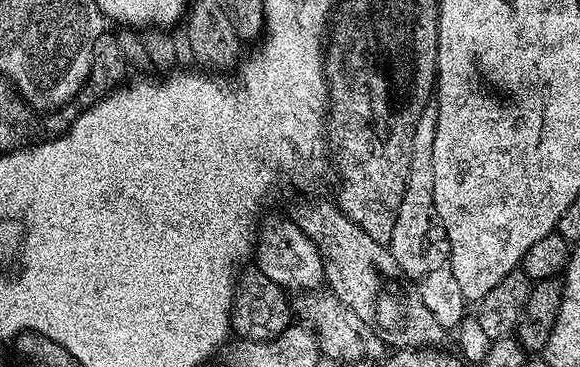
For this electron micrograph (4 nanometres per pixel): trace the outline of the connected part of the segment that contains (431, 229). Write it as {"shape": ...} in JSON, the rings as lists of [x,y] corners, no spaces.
{"shape":[[[430,104],[426,106],[423,116],[419,118],[419,124],[415,126],[411,148],[411,172],[407,176],[407,192],[403,192],[403,204],[399,204],[399,212],[395,216],[395,228],[391,232],[391,240],[387,243],[399,264],[402,275],[409,280],[425,278],[434,266],[444,263],[449,256],[449,241],[445,235],[445,225],[441,223],[441,217],[435,208],[433,145],[436,124],[437,107]]]}

